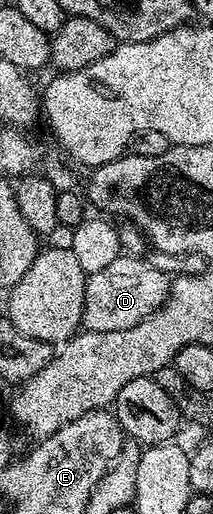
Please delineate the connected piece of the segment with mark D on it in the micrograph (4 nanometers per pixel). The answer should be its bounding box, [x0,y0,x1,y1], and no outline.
[83,256,172,332]

